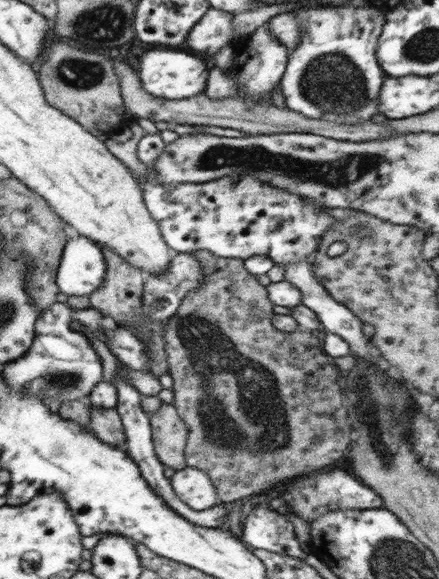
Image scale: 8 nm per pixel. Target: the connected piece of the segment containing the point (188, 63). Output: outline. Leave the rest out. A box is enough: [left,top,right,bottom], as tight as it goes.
[138,48,209,100]

